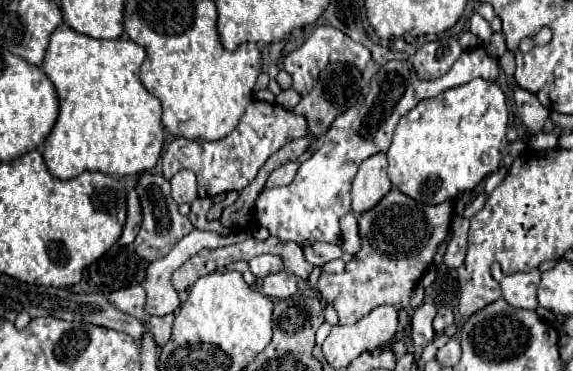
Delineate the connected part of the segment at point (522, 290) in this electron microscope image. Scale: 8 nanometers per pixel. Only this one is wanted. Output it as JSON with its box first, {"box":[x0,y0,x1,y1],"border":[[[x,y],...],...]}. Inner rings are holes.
{"box":[500,269,540,309],"border":[[[532,269],[528,273],[514,273],[506,275],[500,281],[502,297],[508,301],[508,305],[518,309],[536,309],[536,287],[540,283],[540,271]]]}

